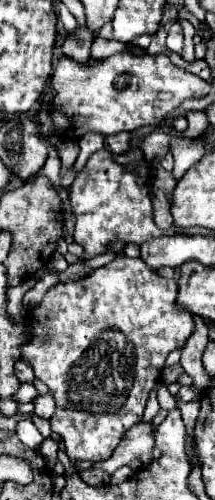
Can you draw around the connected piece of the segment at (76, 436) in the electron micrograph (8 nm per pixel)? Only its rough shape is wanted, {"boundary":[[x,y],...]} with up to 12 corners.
{"boundary":[[118,258],[52,286],[22,358],[52,432],[108,460],[194,318]]}

